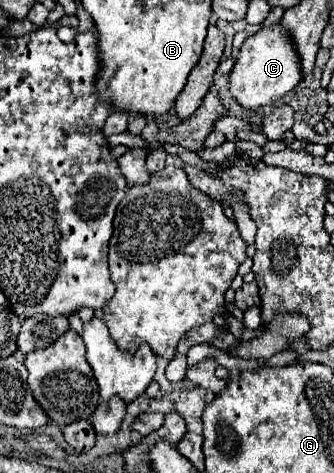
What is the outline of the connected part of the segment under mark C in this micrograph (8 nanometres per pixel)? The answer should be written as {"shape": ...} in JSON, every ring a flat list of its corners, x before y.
{"shape":[[271,26,271,28,261,28,257,34,249,36,243,42,235,66,229,74,229,92,241,108,255,110,281,100,299,82,301,74,299,74,299,62,295,62,295,50,287,46,283,30,279,30,279,26]]}

